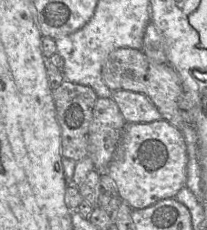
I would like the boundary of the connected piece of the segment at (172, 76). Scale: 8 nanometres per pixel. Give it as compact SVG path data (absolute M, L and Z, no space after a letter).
M119 48L107 57L102 68L102 80L111 91L127 90L145 95L157 108L162 118L180 131L188 125L182 118L178 102L183 92L181 78L174 68L167 64L156 64L141 50Z

